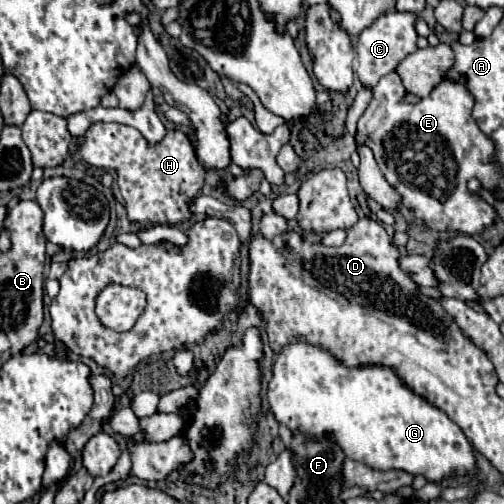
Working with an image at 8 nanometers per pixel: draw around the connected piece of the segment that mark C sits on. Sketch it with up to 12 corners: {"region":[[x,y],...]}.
{"region":[[387,12],[359,34],[365,86],[417,50],[419,16]]}

